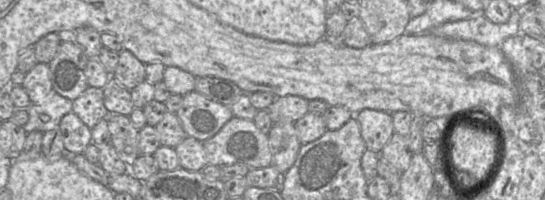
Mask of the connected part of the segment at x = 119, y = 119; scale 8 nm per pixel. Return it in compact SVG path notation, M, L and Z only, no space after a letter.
M110 114L107 118L111 135L111 145L119 158L130 168L138 156L139 131L131 122L129 116Z

